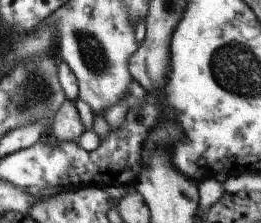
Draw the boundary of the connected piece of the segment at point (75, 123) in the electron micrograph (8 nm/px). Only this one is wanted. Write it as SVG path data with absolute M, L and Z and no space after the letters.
M64 101L56 114L52 117L50 132L52 136L60 142L74 142L78 144L78 139L84 131L84 126L78 117L76 107L70 101Z

